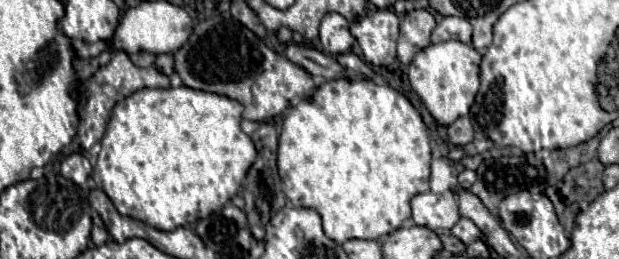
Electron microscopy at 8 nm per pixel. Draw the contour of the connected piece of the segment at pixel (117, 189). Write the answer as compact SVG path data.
M184 85L168 89L140 89L114 105L106 133L100 141L102 151L98 153L92 178L122 216L162 231L172 231L184 224L192 225L192 217L198 220L210 216L212 211L224 207L224 203L238 193L256 159L254 143L242 131L240 121L242 105L224 95L196 91Z

